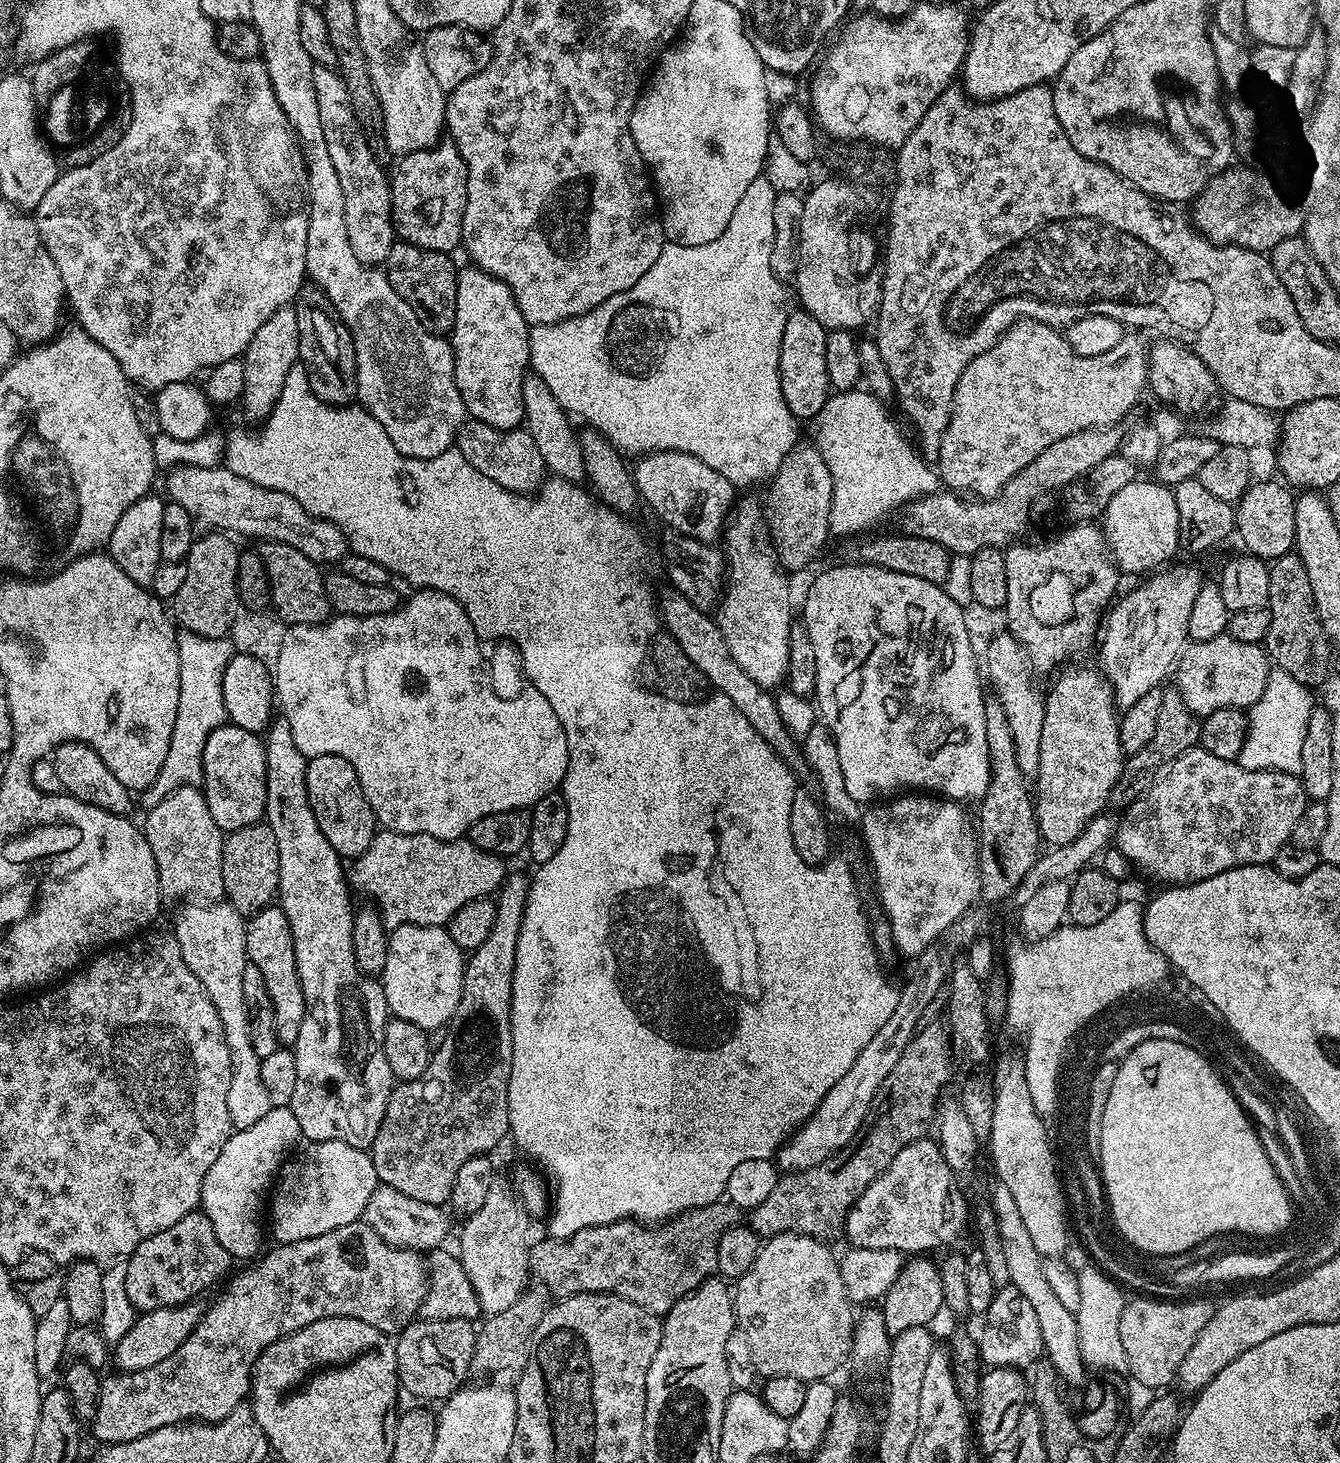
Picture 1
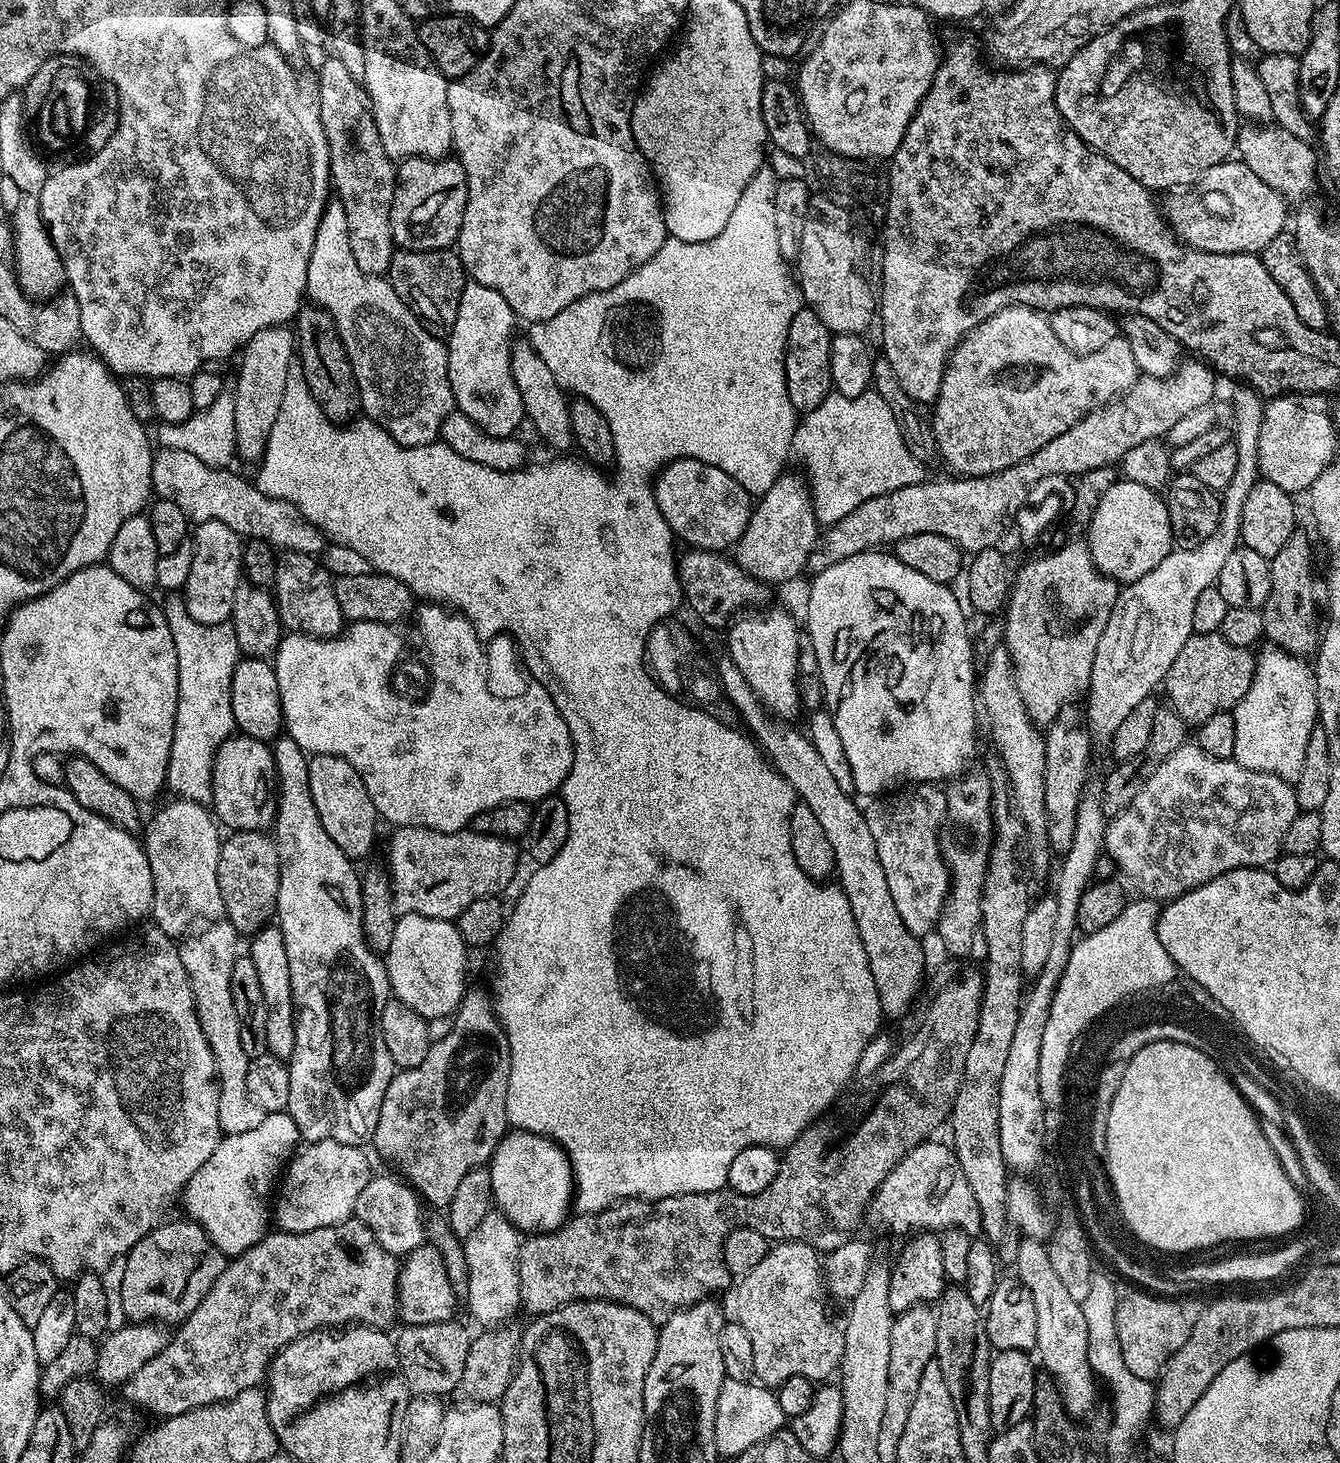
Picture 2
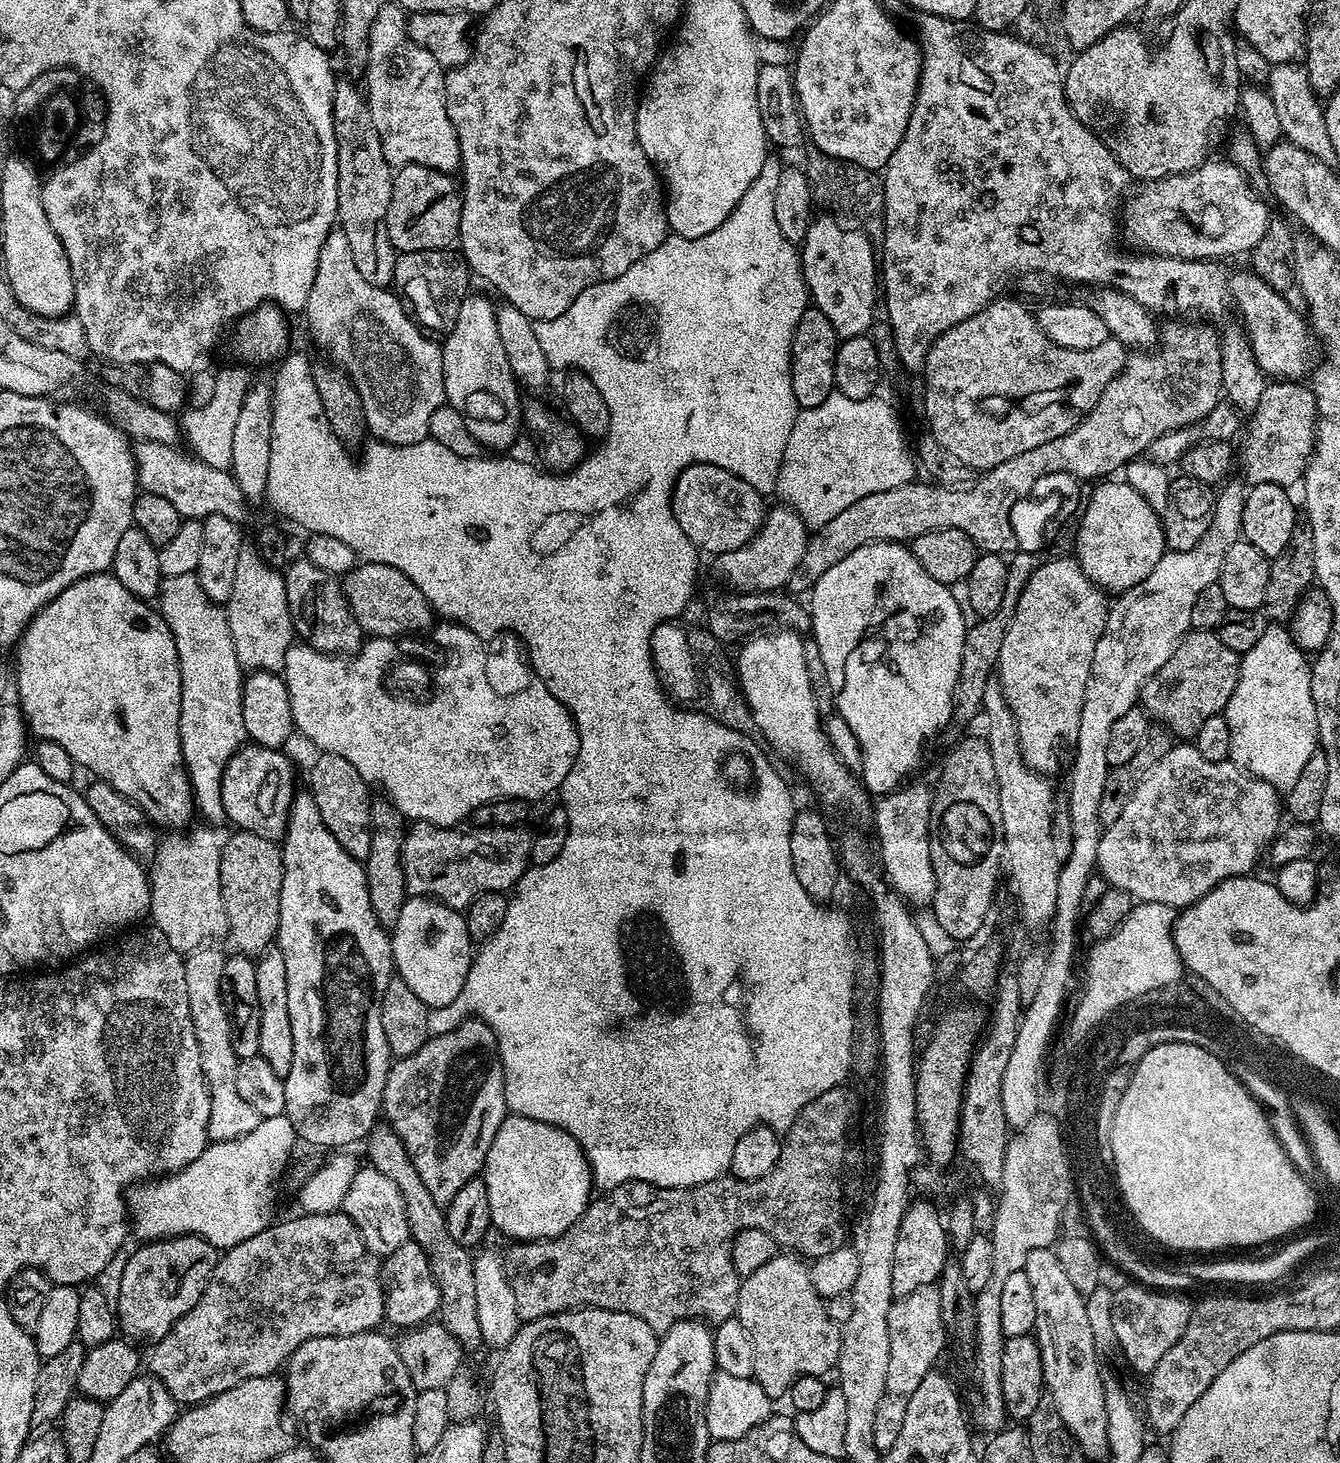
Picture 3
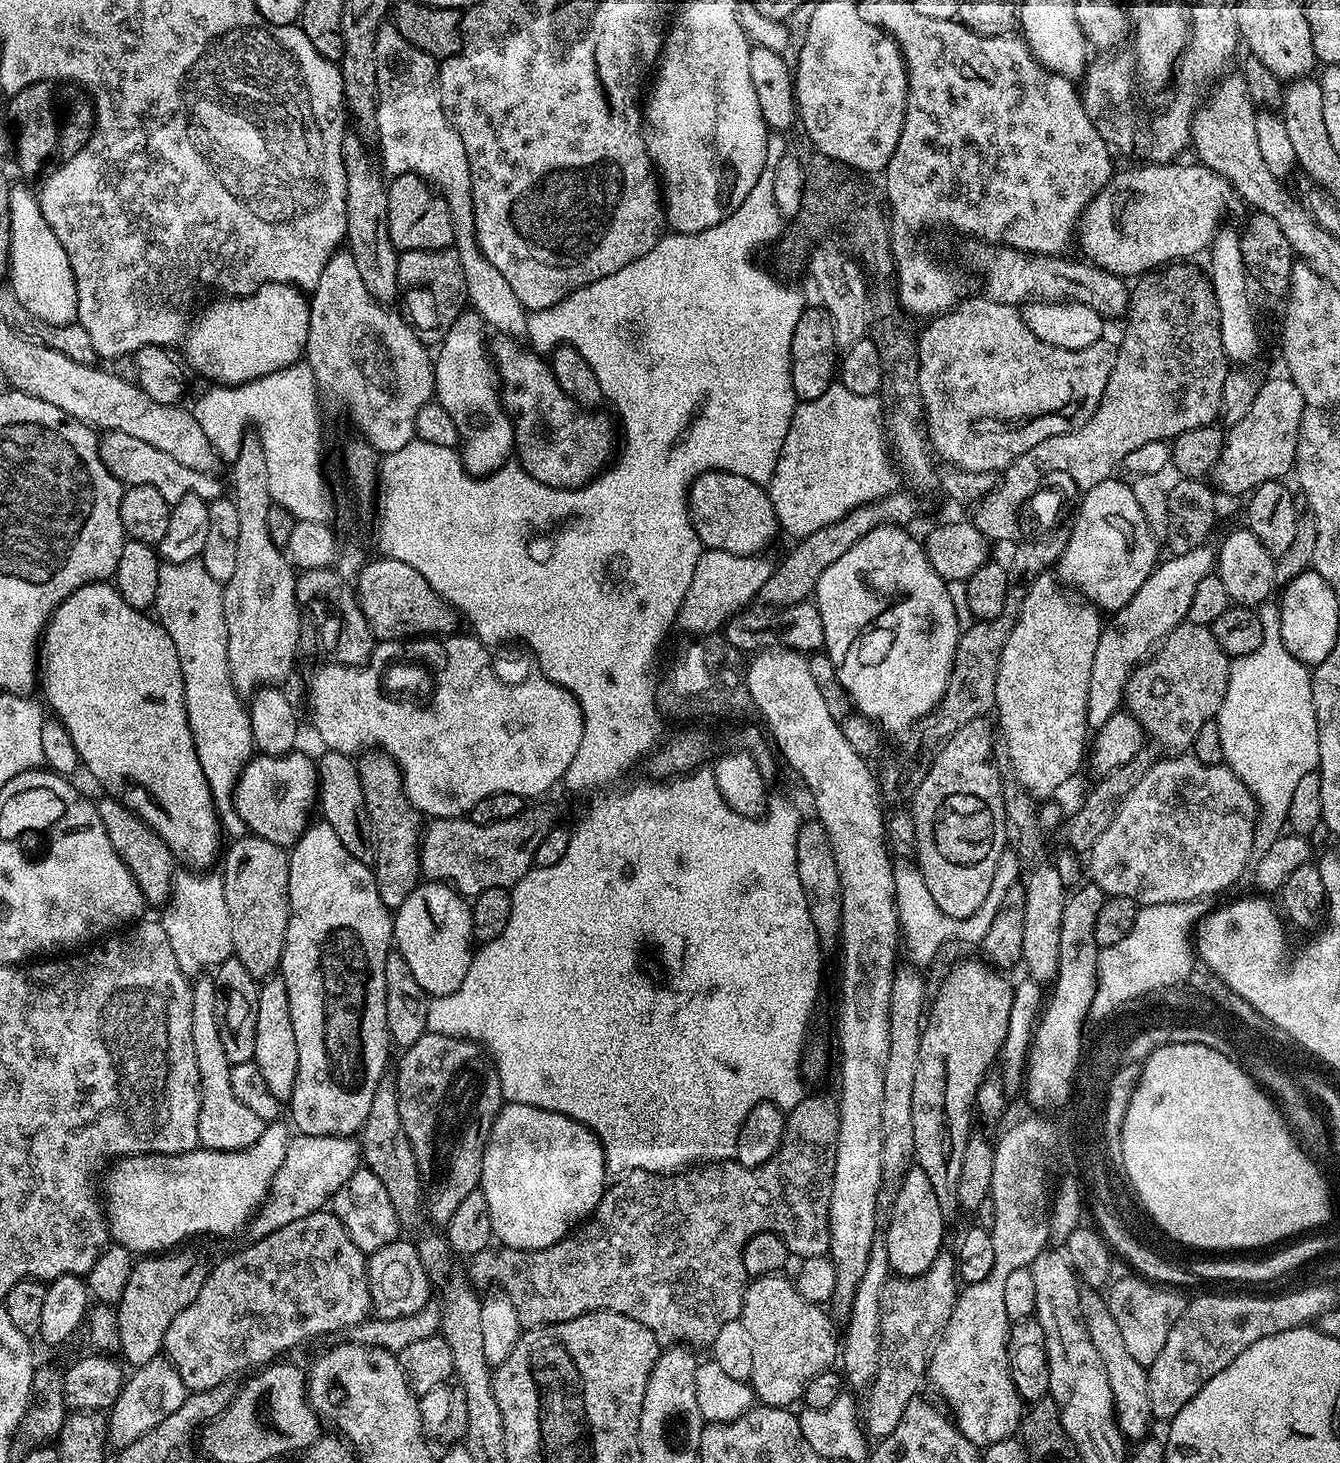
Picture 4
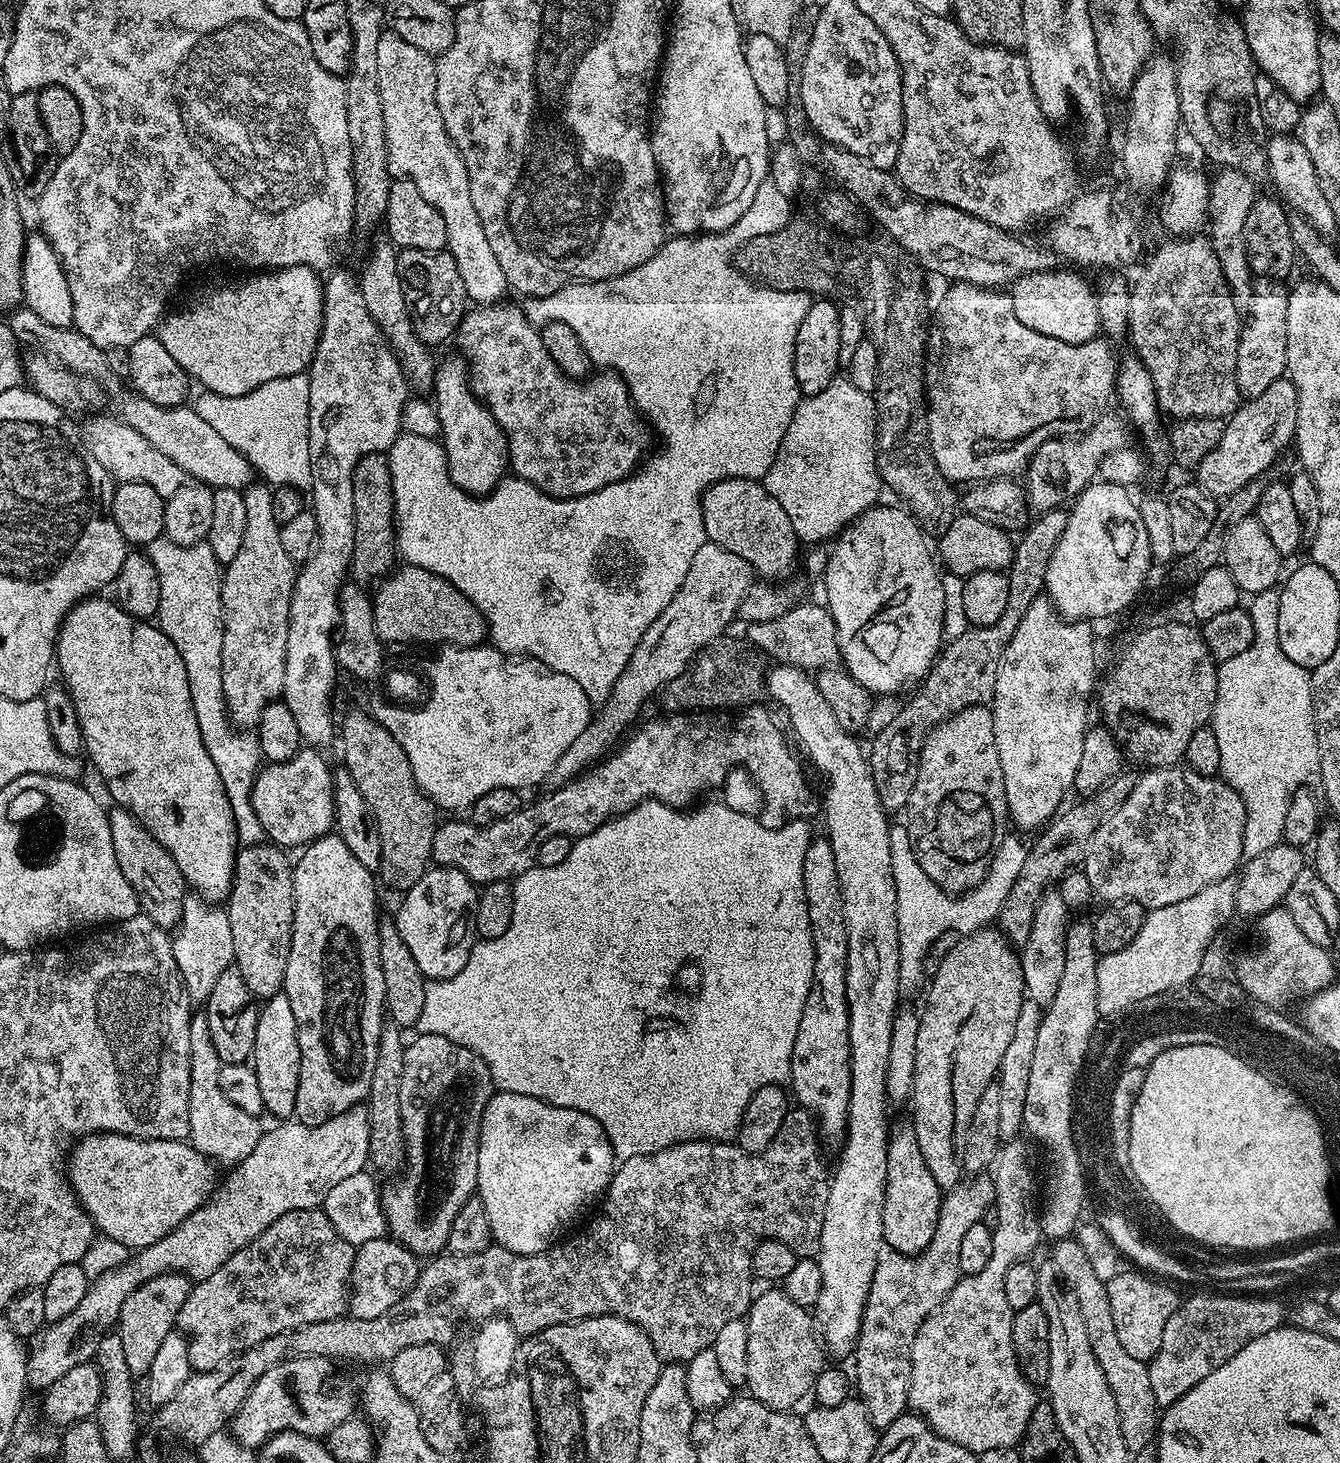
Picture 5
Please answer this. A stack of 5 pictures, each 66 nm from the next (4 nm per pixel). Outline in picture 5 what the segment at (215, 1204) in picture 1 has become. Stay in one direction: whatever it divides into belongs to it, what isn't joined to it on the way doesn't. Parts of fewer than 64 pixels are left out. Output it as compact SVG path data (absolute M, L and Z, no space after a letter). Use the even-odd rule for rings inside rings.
M93 1132L76 1142L68 1164L66 1156L68 1183L93 1225L129 1250L145 1248L170 1234L204 1205L218 1184L217 1169L208 1157L183 1140L140 1140L117 1132Z

